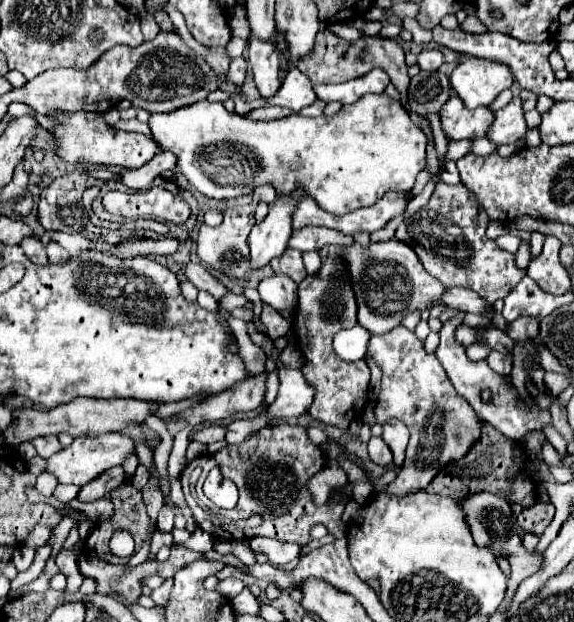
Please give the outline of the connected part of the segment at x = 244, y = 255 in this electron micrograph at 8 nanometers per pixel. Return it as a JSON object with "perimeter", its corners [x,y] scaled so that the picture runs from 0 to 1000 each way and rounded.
{"perimeter":[[[441,320],[437,330],[423,330],[423,333],[409,333],[409,336],[395,336],[389,342],[389,359],[382,365],[361,365],[350,362],[347,365],[347,384],[343,384],[343,410],[350,413],[354,423],[361,423],[364,429],[392,439],[402,449],[420,449],[420,445],[434,445],[441,439],[437,429],[437,416],[434,416],[434,371],[444,362],[444,330],[455,320]]]}

